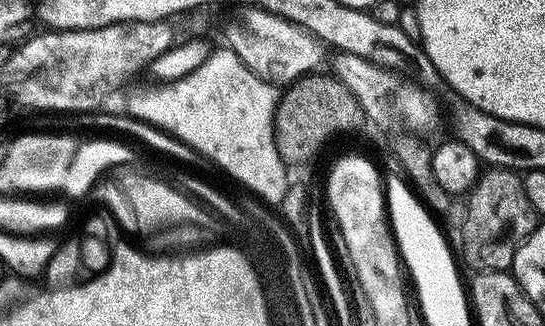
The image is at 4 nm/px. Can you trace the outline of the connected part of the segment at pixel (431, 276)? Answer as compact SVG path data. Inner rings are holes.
M400 175L397 176L390 180L388 177L384 181L385 202L389 209L389 222L393 239L397 241L397 250L401 254L412 287L413 284L417 287L415 300L419 310L429 310L429 304L471 304L466 285L461 285L461 276L457 273L456 262L453 261L454 249L444 231L416 191Z

